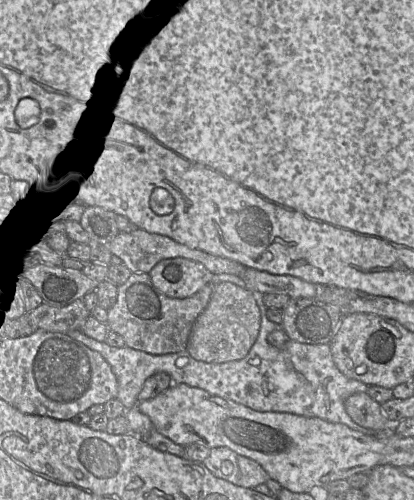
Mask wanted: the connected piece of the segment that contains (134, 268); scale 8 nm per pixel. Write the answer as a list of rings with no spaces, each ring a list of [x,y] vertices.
[[[136,229],[129,233],[119,232],[118,235],[105,245],[111,253],[121,260],[132,273],[149,273],[152,268],[162,260],[168,258],[183,257],[203,264],[212,274],[233,274],[239,275],[247,268],[243,264],[229,258],[213,255],[205,251],[190,248],[167,236],[150,233],[143,229]]]

